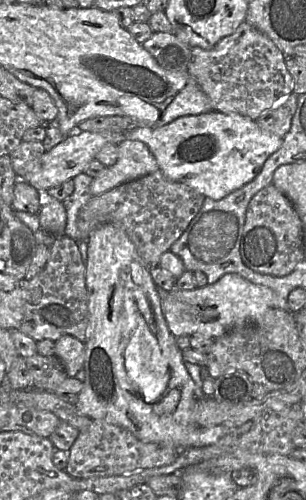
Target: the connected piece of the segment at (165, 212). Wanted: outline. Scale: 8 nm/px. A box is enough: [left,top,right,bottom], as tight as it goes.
[78,170,205,270]

